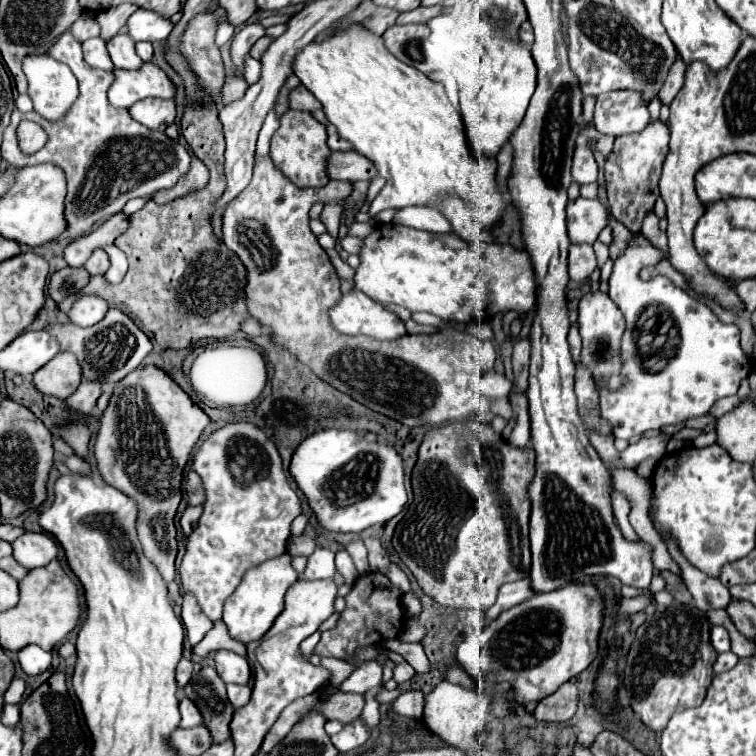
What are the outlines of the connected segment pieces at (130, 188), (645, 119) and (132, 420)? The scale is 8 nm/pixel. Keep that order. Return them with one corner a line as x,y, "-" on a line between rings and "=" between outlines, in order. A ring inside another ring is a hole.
69,30
59,36
49,54
73,70
79,80
79,98
67,110
67,114
55,122
37,116
37,112
21,114
15,110
9,128
3,132
1,156
13,168
41,162
53,162
63,168
67,176
67,230
53,240
61,242
87,234
95,222
105,222
109,216
121,212
131,198
175,186
179,176
189,170
189,152
179,142
169,140
163,132
153,132
143,124
137,124
127,110
115,108
107,102
107,90
113,84
113,72
97,72
95,68
89,68
83,60
81,42
-
21,120
37,122
47,132
47,144
35,154
23,154
19,148
16,130
=
609,92
597,98
595,128
605,136
641,132
649,124
649,112
637,92
=
141,366
131,374
127,374
115,386
109,406
101,416
101,428
95,440
95,458
99,474
107,484
113,484
113,488
119,488
137,502
139,506
137,534
143,552
159,568
165,582
171,582
175,578
175,556
177,556
175,512
181,504
183,470
207,424
209,416
197,404
193,404
193,400
163,370
155,366

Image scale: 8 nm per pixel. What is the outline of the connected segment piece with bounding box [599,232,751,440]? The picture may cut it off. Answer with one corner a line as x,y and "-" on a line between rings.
633,232
625,252
615,260
609,278
609,296
619,306
627,322
621,338
621,376
625,382
615,392
599,388
601,418
611,424
615,438
629,440
651,428
677,426
691,418
703,416
719,398
737,394
739,382
749,376
751,370
751,360
739,346
739,328
735,324
721,324
707,304
691,298
661,274
649,280
641,280
639,272
643,268
663,260
663,250
651,244
641,232

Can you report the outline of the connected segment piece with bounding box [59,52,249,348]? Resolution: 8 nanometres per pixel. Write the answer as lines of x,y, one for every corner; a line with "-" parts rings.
169,52
167,60
185,80
189,106
181,120
181,132
193,154
209,168
209,182
201,190
193,190
163,206
151,200
141,210
131,214
129,228
115,240
115,246
123,250
129,260
129,270
123,282
111,286
105,276
93,276
79,294
65,298
59,304
59,310
67,312
83,294
99,296
109,306
121,308
147,336
151,334
157,346
189,348
205,338
221,340
233,336
239,332
241,322
249,318
249,314
243,294
245,268
237,256
217,240
217,236
211,232
209,220
205,220
209,200
215,200
225,190
223,126
217,118
217,108
211,102
197,104
203,94
197,78
189,72
181,56

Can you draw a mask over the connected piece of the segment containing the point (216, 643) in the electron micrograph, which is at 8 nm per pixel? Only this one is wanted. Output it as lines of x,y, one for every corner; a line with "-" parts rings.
219,620
217,624
213,624
213,628
209,630
209,634
193,648
193,652
195,652
197,656
205,658
207,654
217,652
217,650
223,650
223,648
233,650
233,652
237,652
237,654
241,654
241,656
247,654
245,644
241,644
239,640
233,640
233,638
229,636
229,632
227,632
227,626

